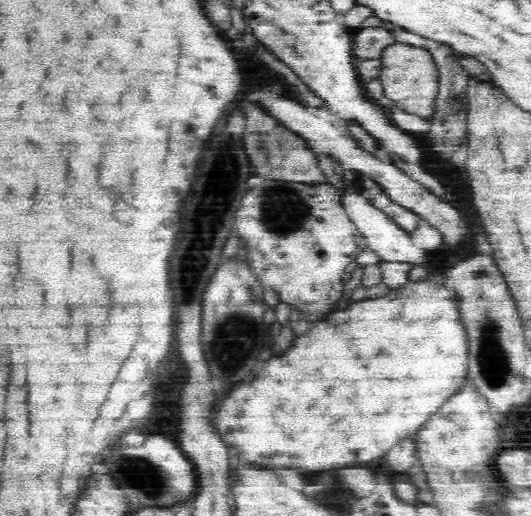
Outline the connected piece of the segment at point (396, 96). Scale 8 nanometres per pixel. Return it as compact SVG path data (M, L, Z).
M394 41L381 50L379 60L381 61L381 72L378 79L383 85L381 94L389 100L394 100L407 112L427 119L427 116L433 112L438 88L437 65L434 63L432 53L422 46Z

